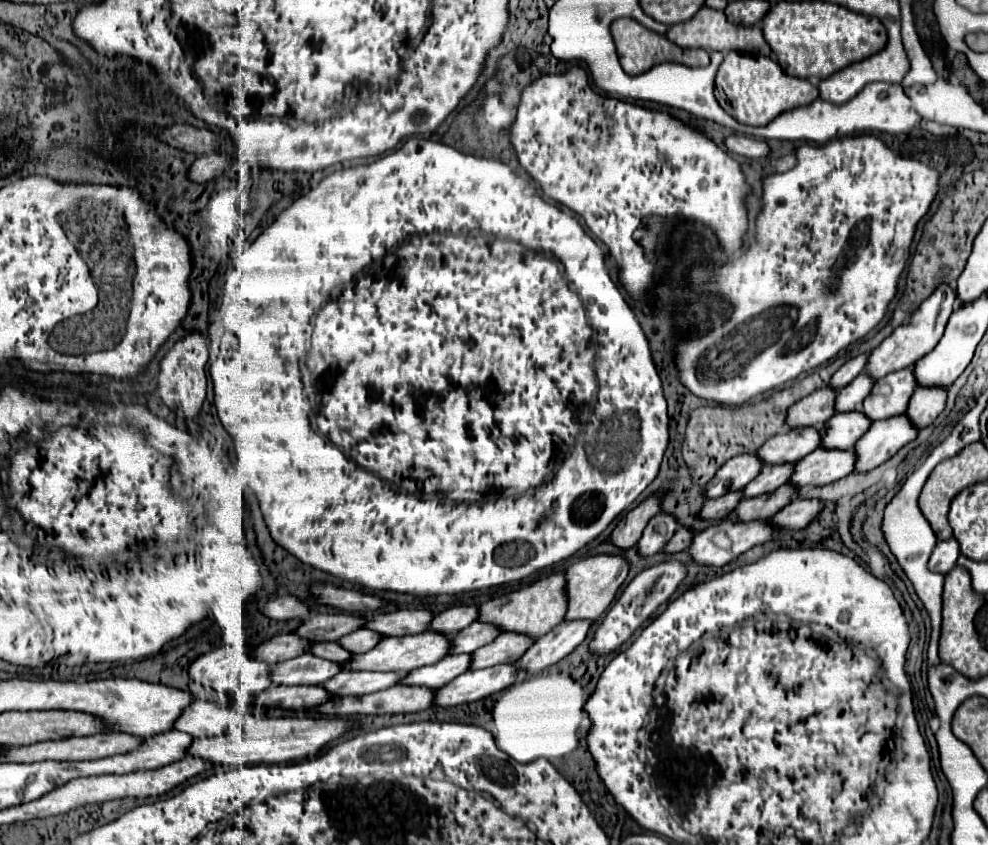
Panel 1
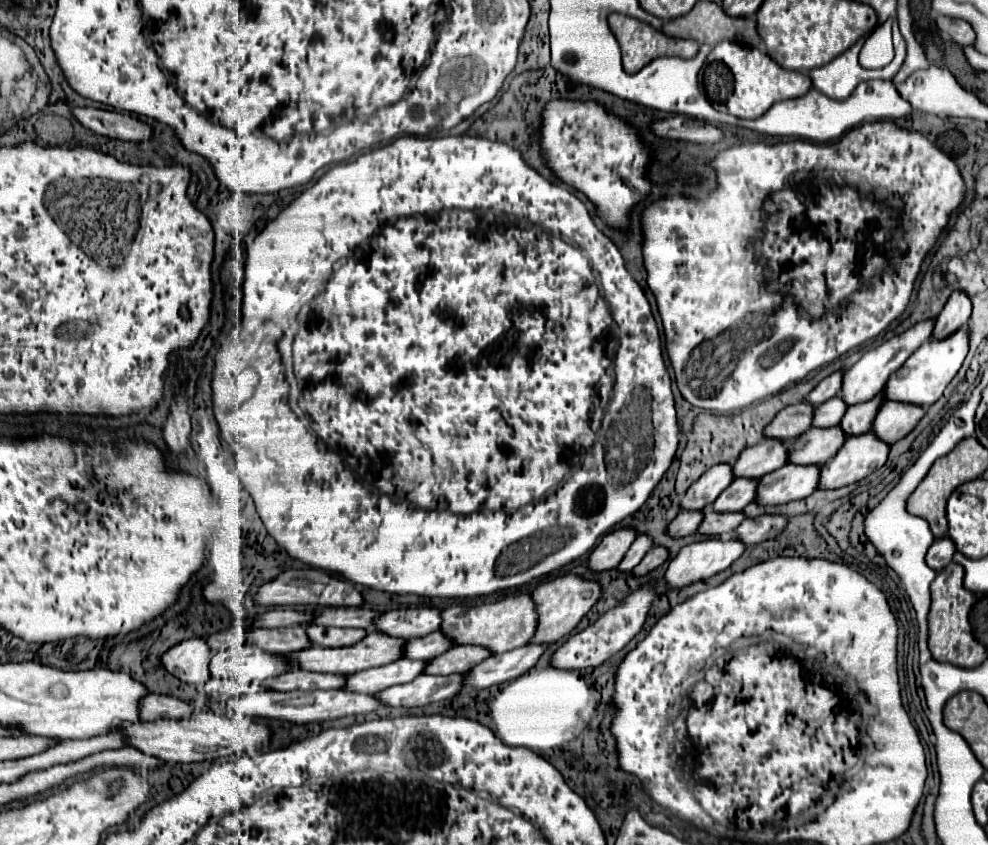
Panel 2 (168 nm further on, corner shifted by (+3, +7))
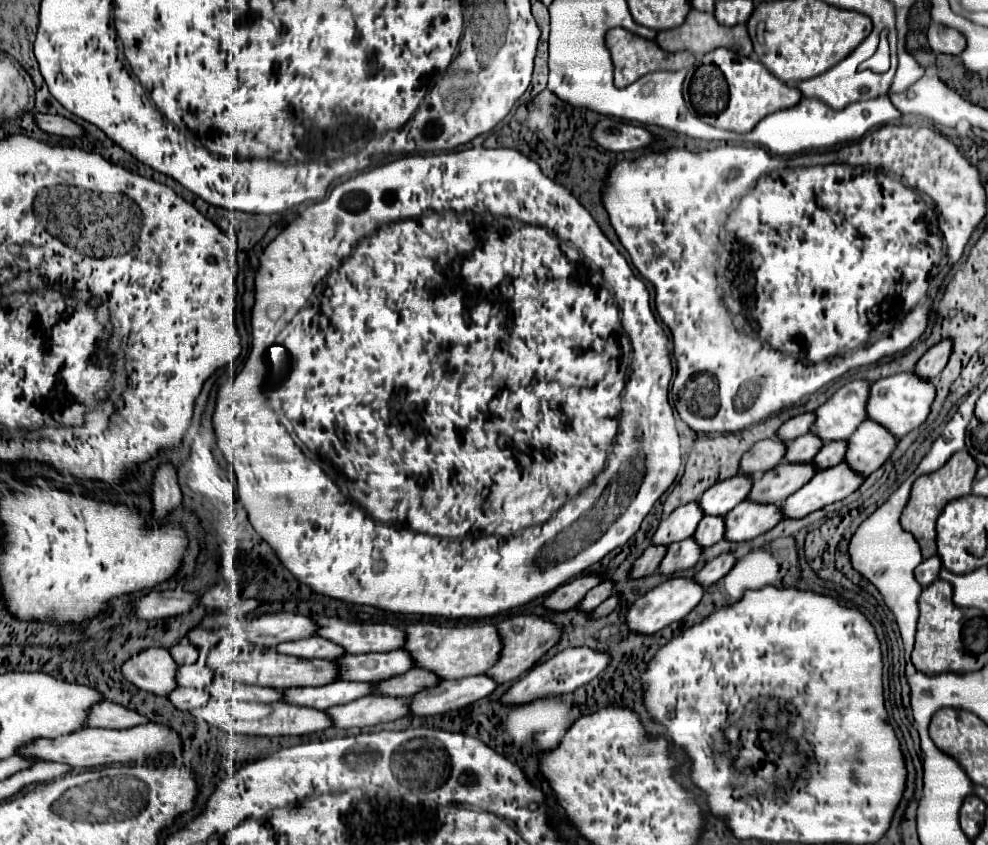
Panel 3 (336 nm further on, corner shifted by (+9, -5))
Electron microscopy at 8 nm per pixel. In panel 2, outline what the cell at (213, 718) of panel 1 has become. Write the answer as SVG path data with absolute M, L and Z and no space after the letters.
M146 694L140 702L140 720L152 722L156 718L188 718L194 708L178 698L160 696L160 694Z

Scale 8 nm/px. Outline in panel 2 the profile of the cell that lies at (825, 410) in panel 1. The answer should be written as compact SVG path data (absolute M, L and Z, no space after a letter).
M806 402L792 404L776 414L776 418L766 426L764 436L778 438L780 442L790 442L790 438L798 438L798 434L804 434L810 428L812 412L814 408Z

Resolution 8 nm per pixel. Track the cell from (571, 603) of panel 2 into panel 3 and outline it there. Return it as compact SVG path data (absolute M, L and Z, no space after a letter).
M514 614L506 620L502 620L498 624L498 628L502 630L500 634L504 634L504 654L500 654L500 662L496 662L496 666L492 666L492 670L488 670L488 676L496 678L498 684L506 684L506 682L514 682L518 680L524 672L528 672L552 646L556 646L560 642L560 636L564 632L562 624L544 620L538 614Z

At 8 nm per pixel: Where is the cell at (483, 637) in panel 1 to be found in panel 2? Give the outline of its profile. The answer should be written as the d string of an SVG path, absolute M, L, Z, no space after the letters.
M432 632L424 638L412 638L406 642L406 658L408 660L432 660L438 654L444 654L452 648L450 638L440 632Z

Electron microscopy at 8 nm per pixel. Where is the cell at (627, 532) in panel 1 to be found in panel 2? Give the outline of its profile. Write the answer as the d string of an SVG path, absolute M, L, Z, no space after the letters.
M618 530L606 534L602 542L592 550L588 558L588 568L592 572L606 572L616 568L624 554L628 552L628 548L632 546L634 538L636 538L634 530Z

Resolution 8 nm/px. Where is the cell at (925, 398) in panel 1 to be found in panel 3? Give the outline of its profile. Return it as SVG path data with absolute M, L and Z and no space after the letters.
M866 420L860 424L860 428L856 428L856 434L848 438L846 462L854 470L860 470L864 476L868 476L890 458L896 444L898 440L892 436L892 432L878 422Z

